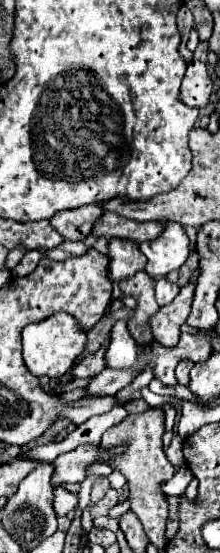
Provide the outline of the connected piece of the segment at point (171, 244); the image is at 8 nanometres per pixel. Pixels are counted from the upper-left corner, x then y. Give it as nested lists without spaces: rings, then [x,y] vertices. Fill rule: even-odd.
[[[164,222],[164,230],[156,240],[142,242],[140,250],[146,254],[148,264],[146,272],[154,276],[166,276],[172,270],[178,270],[190,254],[190,240],[184,232],[184,226],[178,222]]]

